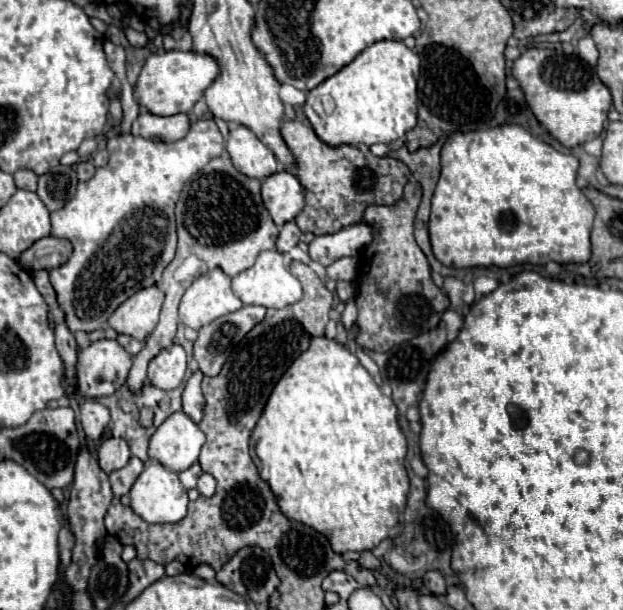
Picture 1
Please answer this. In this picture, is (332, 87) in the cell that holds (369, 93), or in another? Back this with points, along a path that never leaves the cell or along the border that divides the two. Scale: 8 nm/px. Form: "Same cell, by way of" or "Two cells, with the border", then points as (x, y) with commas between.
Same cell, by way of (341, 89)

